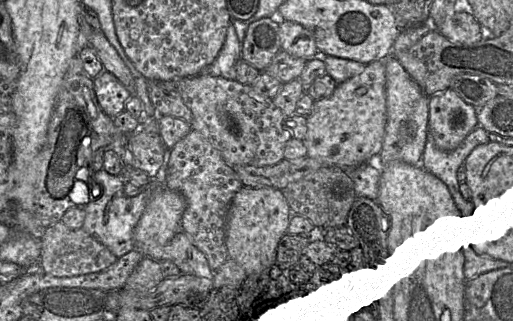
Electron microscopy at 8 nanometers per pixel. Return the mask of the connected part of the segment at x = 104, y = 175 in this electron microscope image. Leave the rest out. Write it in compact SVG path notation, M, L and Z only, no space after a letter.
M105 170L92 174L93 192L97 199L85 208L85 219L82 229L106 247L117 259L135 250L134 228L147 205L151 188L141 189L138 196L127 197L124 194L125 180L121 175L113 176Z

